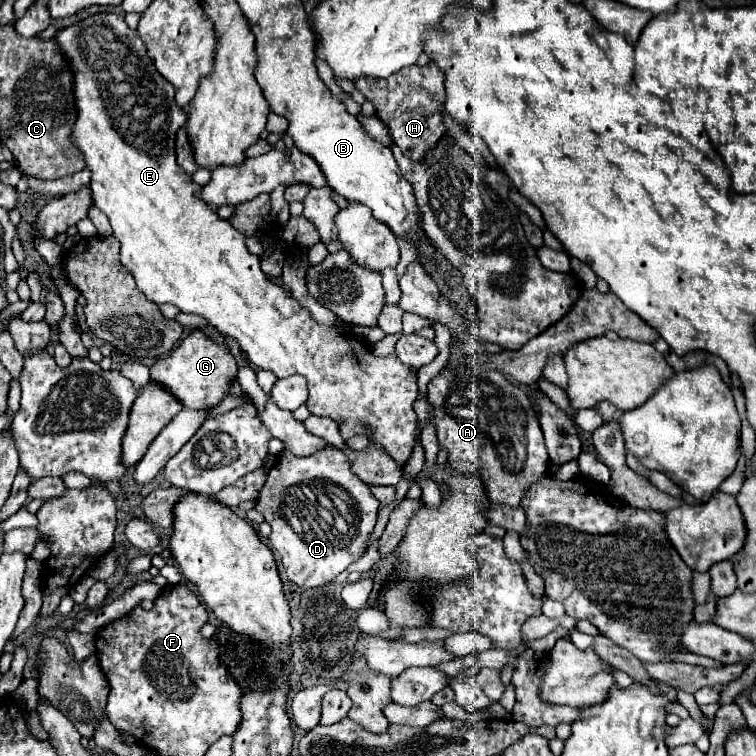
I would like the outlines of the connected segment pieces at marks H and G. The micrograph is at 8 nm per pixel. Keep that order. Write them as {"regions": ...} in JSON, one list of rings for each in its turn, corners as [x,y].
{"regions":[[[[436,62],[426,66],[408,66],[400,72],[392,74],[384,80],[372,80],[368,76],[360,76],[354,80],[354,86],[376,106],[376,116],[388,126],[392,142],[402,148],[402,152],[410,160],[422,160],[428,150],[436,146],[436,142],[446,134],[444,120],[440,116],[440,108],[444,106],[444,72]]],[[[192,332],[168,356],[158,358],[150,366],[150,382],[156,382],[168,390],[176,400],[180,400],[184,408],[216,406],[226,396],[228,380],[236,378],[236,374],[236,360],[202,332]]]]}

